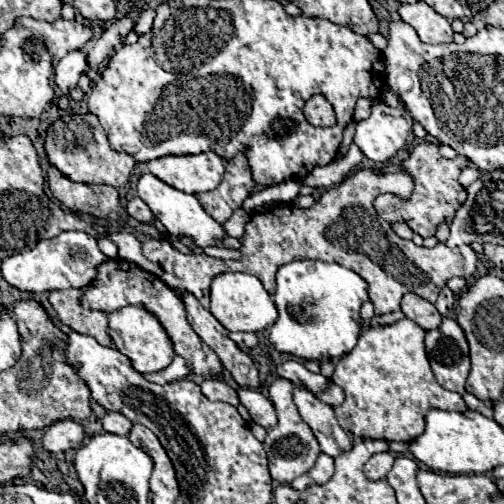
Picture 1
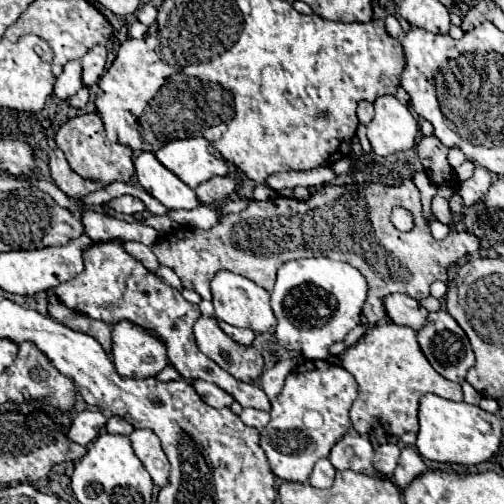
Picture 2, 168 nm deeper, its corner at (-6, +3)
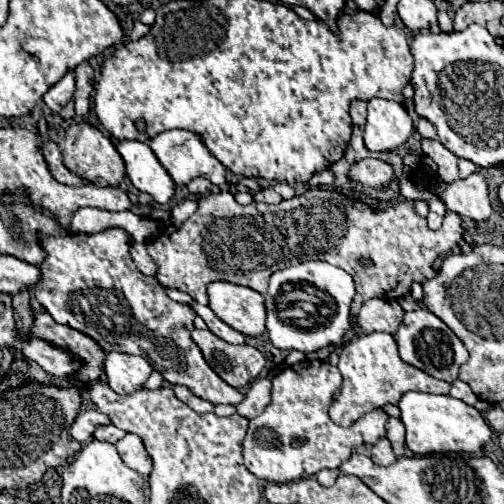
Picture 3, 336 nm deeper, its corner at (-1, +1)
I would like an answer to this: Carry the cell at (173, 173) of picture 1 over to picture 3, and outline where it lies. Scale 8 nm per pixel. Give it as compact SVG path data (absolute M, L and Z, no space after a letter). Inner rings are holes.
M183 129L165 131L165 133L157 135L157 139L153 139L149 143L149 147L153 149L155 157L161 161L161 165L167 169L167 173L171 175L171 179L177 185L187 185L195 177L205 177L213 185L225 183L225 167L209 153L209 149L201 143L201 139L191 131L183 131Z

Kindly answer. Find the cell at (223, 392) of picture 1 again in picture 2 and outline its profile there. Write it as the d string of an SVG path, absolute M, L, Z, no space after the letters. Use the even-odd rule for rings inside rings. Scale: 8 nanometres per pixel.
M194 381L192 383L194 391L202 397L204 403L208 403L210 407L216 407L216 409L222 409L222 407L230 407L234 403L234 399L222 391L220 387L216 387L214 383L208 383L208 381Z

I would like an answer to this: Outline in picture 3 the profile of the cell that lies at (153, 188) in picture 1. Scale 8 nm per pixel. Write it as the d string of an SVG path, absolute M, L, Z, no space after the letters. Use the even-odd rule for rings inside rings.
M121 141L117 151L127 165L127 177L139 191L149 193L161 205L169 205L173 201L175 183L149 145L137 141Z

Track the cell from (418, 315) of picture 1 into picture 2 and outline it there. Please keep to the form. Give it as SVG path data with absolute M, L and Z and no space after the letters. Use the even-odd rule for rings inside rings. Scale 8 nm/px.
M392 293L386 297L384 305L386 305L386 317L396 325L422 329L426 323L428 311L424 307L420 307L418 301L408 297L408 295Z

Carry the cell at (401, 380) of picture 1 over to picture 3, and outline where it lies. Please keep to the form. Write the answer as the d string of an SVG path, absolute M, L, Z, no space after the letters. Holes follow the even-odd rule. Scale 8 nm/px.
M369 333L369 335L351 339L347 345L343 345L337 367L343 375L343 385L333 407L329 407L329 417L333 419L333 423L341 427L353 425L361 415L377 407L385 407L387 403L397 405L401 395L407 391L427 391L427 393L449 395L449 389L451 389L449 383L433 379L425 371L405 363L399 357L399 347L391 333Z

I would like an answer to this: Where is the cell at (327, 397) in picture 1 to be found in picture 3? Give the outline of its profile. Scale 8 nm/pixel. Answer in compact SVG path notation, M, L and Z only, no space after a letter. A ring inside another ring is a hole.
M301 361L297 365L285 367L279 375L273 377L273 391L271 391L271 405L267 405L267 409L249 421L249 429L247 435L243 439L243 457L245 457L245 467L259 479L265 481L273 481L273 483L289 483L289 481L299 481L299 479L307 479L313 477L317 471L321 471L323 467L327 469L337 469L339 463L343 463L345 459L349 459L349 455L355 449L361 449L365 445L373 445L379 439L387 437L387 421L389 415L383 409L371 411L365 417L361 417L361 421L357 421L351 427L339 427L331 421L329 417L329 407L333 405L333 397L339 393L339 387L343 383L343 377L339 373L337 367L325 363L325 361Z

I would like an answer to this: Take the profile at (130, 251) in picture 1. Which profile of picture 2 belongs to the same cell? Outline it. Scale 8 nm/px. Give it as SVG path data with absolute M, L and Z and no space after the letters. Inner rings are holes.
M96 209L82 211L82 225L84 225L84 233L96 243L122 239L122 241L140 241L144 245L154 245L154 241L162 237L160 231L146 225L144 221L128 223Z

